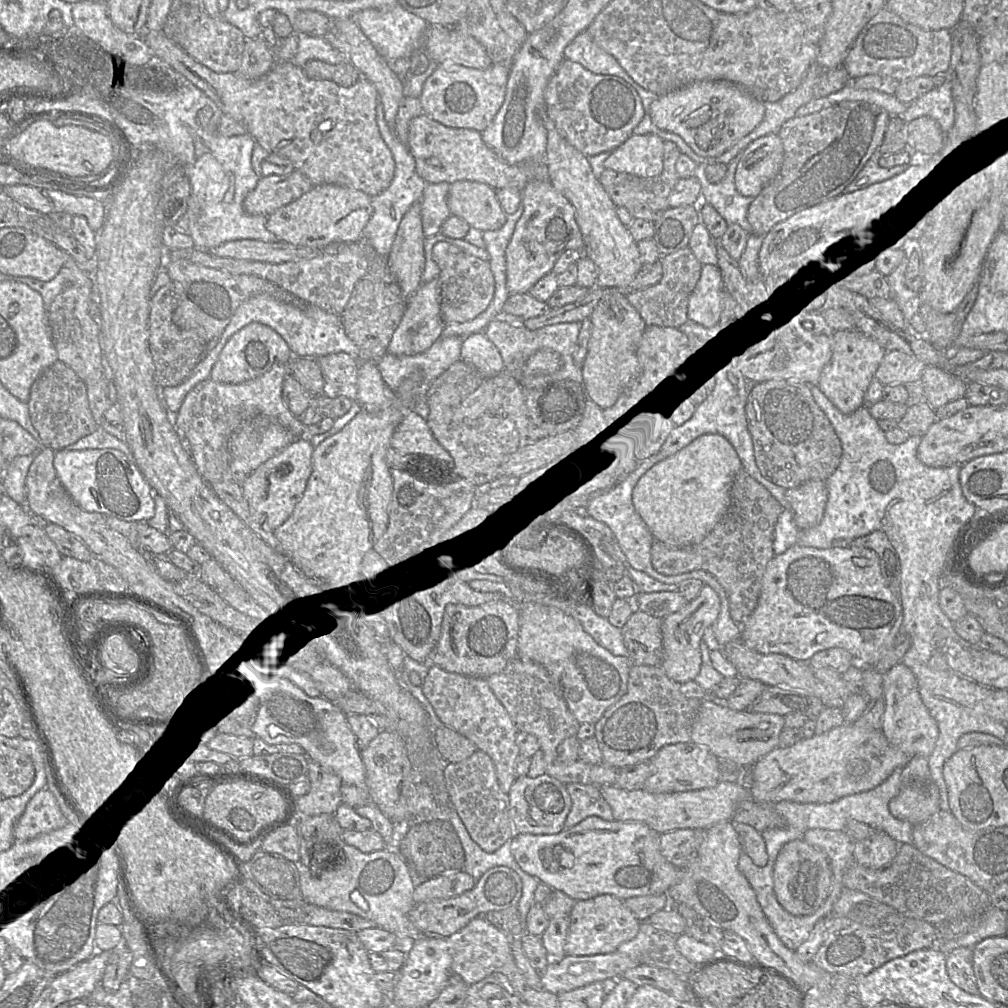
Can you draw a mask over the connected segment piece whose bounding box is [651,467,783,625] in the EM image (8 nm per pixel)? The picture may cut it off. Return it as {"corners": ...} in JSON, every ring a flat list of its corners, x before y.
{"corners":[[742,467,731,487,729,507,715,528,700,543,683,548,674,548,654,539,652,566,664,575,692,570,709,572,726,592,731,618,741,625,757,606,766,566,775,555,774,531,782,511,781,504]]}

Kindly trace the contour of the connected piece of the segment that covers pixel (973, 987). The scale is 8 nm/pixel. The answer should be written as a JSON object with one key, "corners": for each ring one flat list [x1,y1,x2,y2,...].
{"corners":[[958,947,948,953,946,959,951,981,970,994,979,994,973,970,973,948]]}

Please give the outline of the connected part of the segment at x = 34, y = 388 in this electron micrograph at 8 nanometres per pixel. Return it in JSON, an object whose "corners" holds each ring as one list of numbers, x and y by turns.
{"corners":[[60,360,40,373,31,386,27,404,31,423,40,436,42,447,53,451,64,449,98,428,89,408,85,383]]}

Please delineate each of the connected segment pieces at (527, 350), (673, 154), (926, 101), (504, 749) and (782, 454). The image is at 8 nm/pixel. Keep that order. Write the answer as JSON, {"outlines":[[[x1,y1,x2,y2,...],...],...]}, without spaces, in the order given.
{"outlines":[[[493,320,484,329,484,334,499,350,504,368,518,380,523,377,523,366,526,360,535,352,541,349,552,349,559,353,561,358,560,368,552,374,551,380,572,380,583,384,581,367,577,366,572,357,573,346,580,331,580,323,558,323,530,331,523,325,510,325,505,322]],[[664,141,663,170,658,176,642,178,605,168,598,180,616,207,626,208,633,218,654,223,669,208,669,195,679,179,676,172,676,161,680,154,675,143]],[[948,73,944,75,946,81,941,86,934,87,908,104,907,109,901,115,907,124,919,117,927,116,934,119,945,134,951,131,955,121,951,77]],[[430,664,420,688,443,725,465,736,490,757,499,786,507,794,516,779,515,762,519,749,515,738,518,731,485,678,447,672]],[[785,379,759,382,748,394,745,412,756,465,761,475,771,483,786,490,796,488,814,479,825,481,838,467,842,457,841,442,831,422,815,402,808,384]]]}

